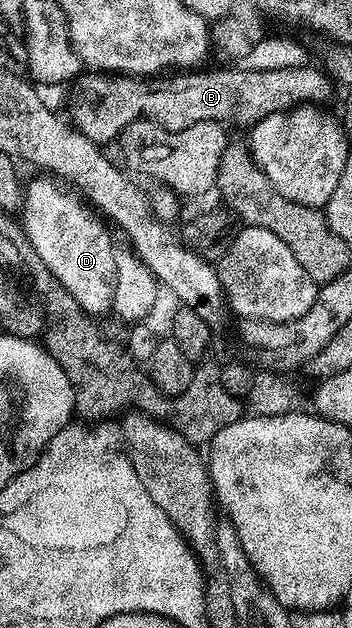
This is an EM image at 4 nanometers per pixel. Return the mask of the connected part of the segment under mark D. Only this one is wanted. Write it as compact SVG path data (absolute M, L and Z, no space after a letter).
M42 178L46 179L34 179L25 184L20 213L22 228L40 261L54 274L56 281L76 297L87 315L105 316L113 305L115 252L115 248L110 247L107 224L57 178Z

